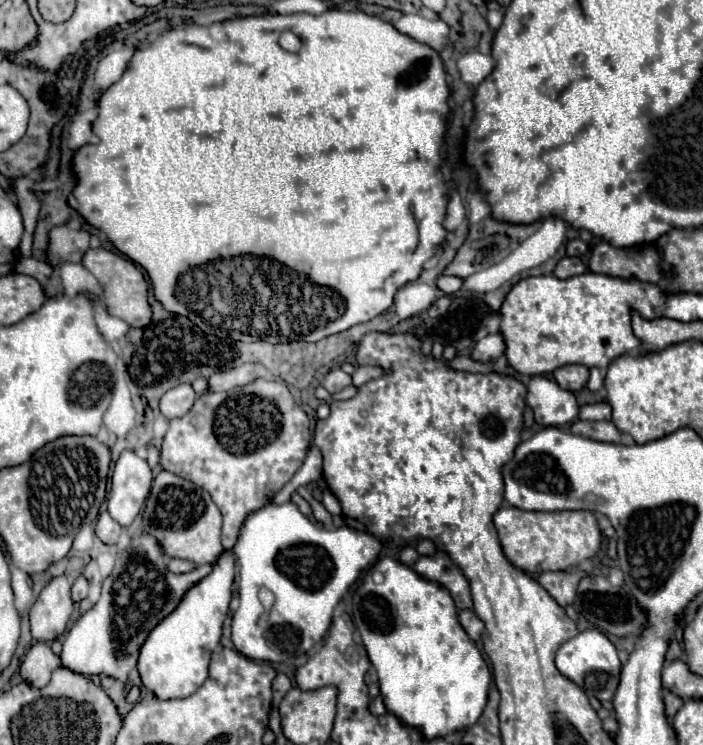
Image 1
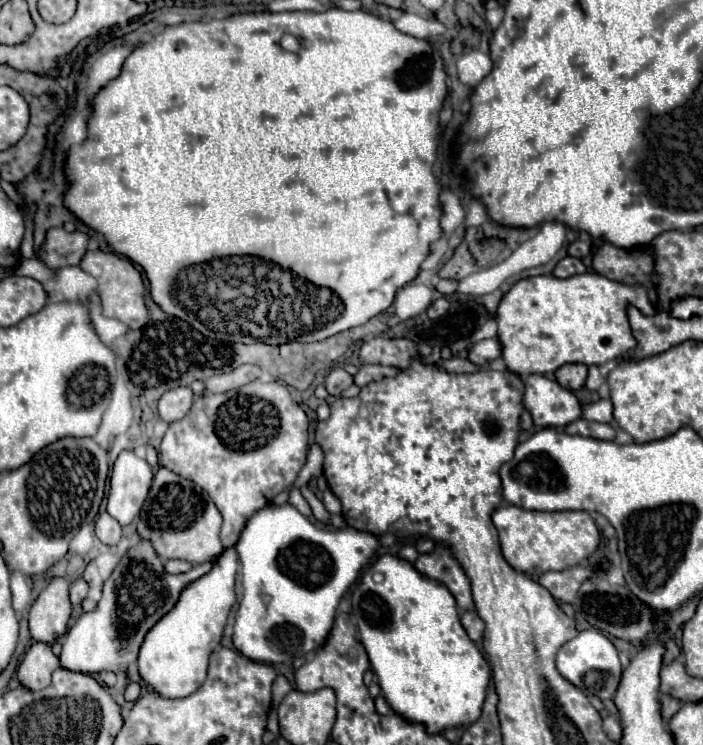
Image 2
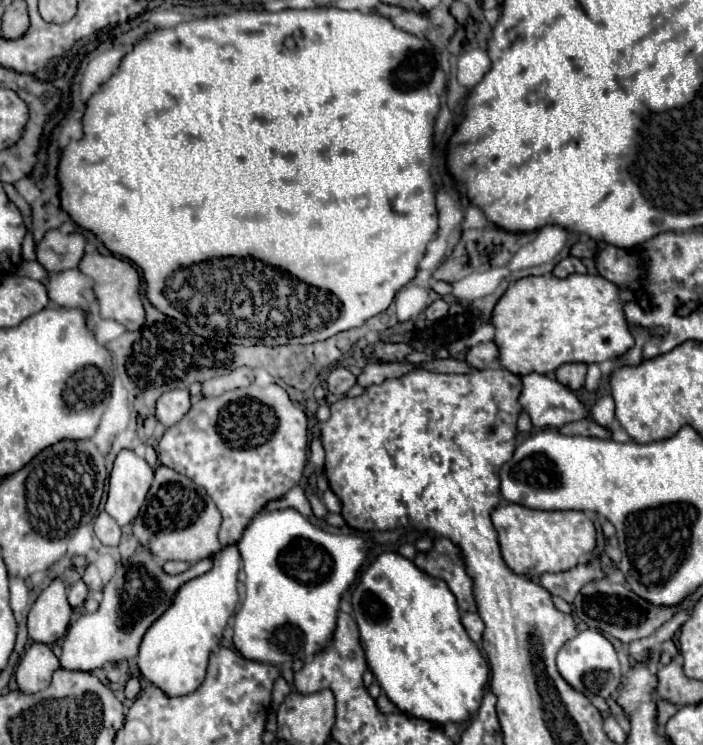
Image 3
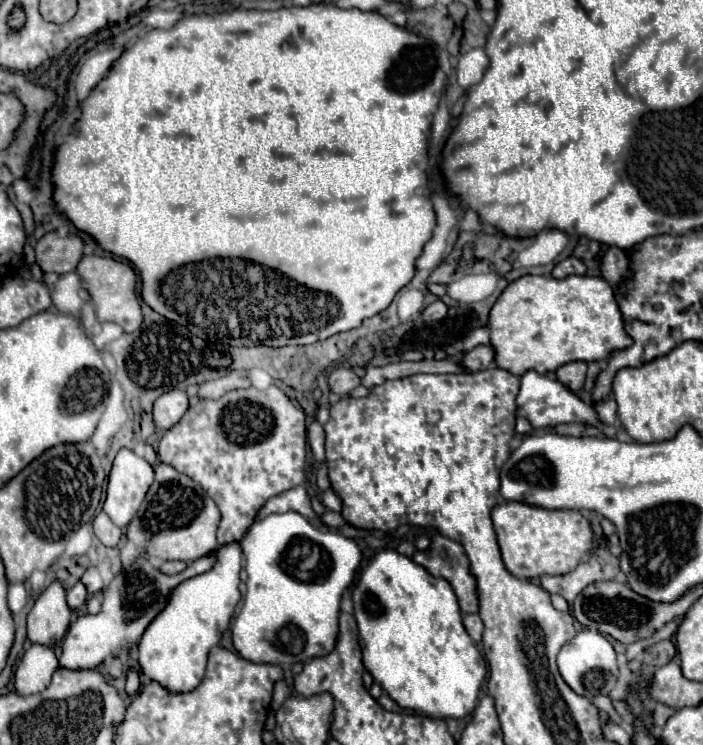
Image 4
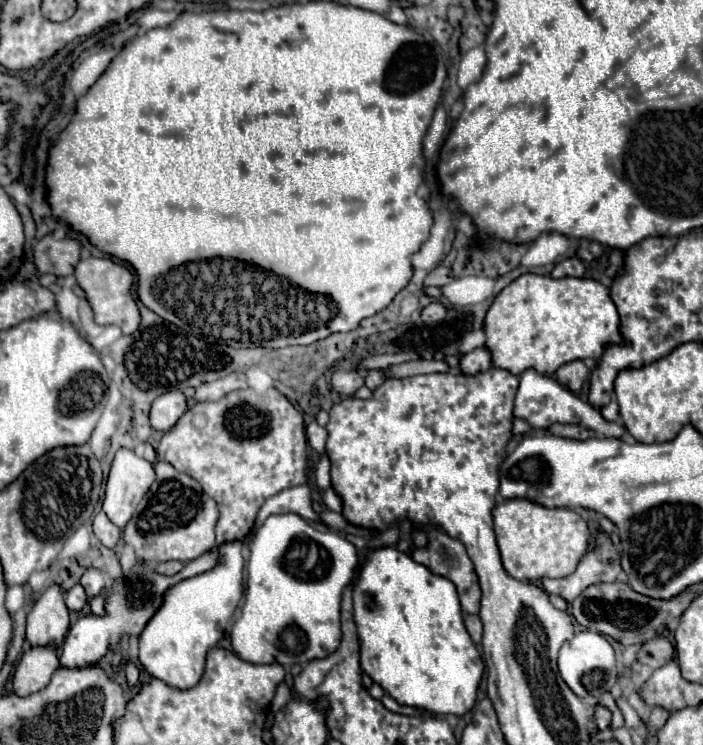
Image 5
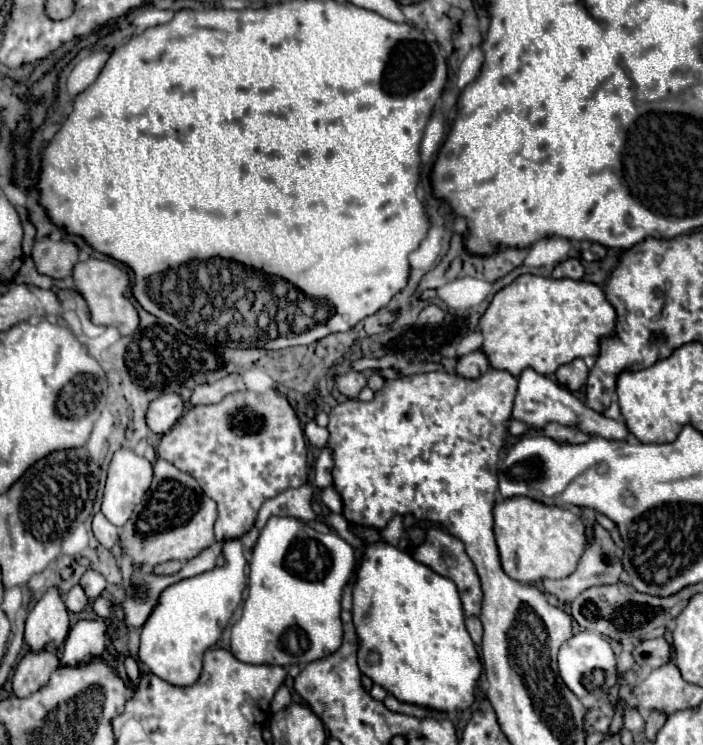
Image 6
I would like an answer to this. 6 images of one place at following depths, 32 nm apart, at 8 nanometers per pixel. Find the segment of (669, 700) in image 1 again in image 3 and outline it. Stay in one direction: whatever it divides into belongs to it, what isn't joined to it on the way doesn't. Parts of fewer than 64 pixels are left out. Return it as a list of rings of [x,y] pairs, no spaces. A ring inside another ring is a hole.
[[[656,700],[656,708],[658,708],[658,728],[664,728],[664,724],[668,722],[668,718],[670,716],[674,716],[676,714],[676,710],[678,710],[678,706],[674,706],[674,704],[668,704],[666,700]]]

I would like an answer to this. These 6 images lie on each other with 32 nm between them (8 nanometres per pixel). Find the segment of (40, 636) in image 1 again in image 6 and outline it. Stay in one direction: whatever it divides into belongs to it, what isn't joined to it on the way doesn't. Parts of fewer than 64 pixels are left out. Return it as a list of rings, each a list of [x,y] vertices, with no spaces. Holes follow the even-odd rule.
[[[50,588],[26,618],[24,642],[32,652],[56,652],[68,636],[68,610],[56,588]]]

